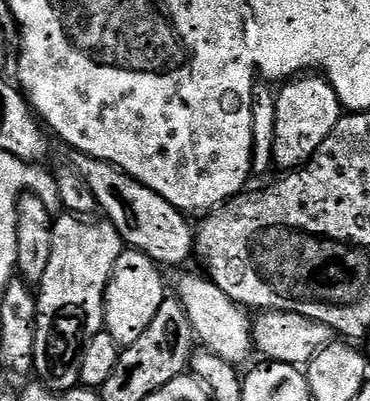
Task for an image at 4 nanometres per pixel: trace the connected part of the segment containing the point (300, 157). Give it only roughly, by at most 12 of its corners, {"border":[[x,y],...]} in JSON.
{"border":[[322,75],[279,86],[275,168],[295,171],[340,121]]}

